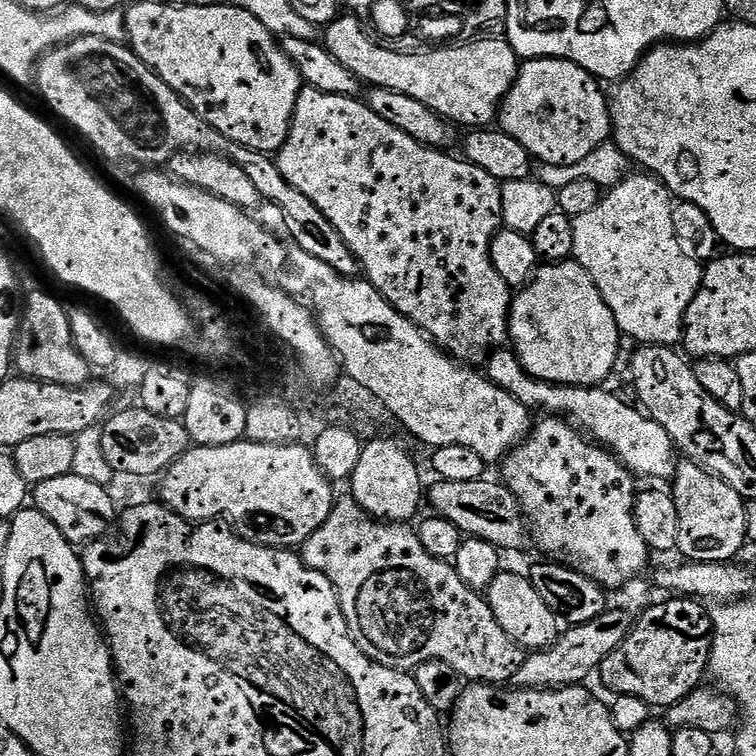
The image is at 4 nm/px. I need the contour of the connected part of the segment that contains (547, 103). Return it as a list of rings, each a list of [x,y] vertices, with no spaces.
[[[524,60],[514,86],[508,91],[508,96],[500,109],[498,127],[500,131],[510,134],[510,138],[518,138],[518,142],[528,151],[528,155],[540,164],[570,166],[574,162],[582,162],[586,154],[594,154],[594,150],[609,143],[612,136],[610,100],[606,92],[604,96],[600,88],[603,88],[601,81],[569,60]]]

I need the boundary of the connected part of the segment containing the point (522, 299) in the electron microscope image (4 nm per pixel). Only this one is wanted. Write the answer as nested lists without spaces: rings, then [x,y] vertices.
[[[569,258],[559,262],[548,262],[543,266],[537,267],[536,275],[513,295],[512,308],[508,312],[508,334],[510,337],[510,347],[516,353],[516,357],[522,362],[522,366],[529,374],[539,380],[545,380],[551,384],[569,384],[579,388],[595,388],[603,385],[605,383],[604,379],[616,372],[615,360],[618,358],[619,340],[622,335],[620,327],[610,310],[610,306],[606,306],[606,298],[602,298],[598,286],[594,286],[590,274],[586,274],[584,267],[576,263],[575,259]]]

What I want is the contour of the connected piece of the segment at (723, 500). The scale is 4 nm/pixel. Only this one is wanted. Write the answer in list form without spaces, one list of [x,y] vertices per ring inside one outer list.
[[[680,462],[676,465],[676,474],[670,481],[670,491],[678,506],[678,546],[676,552],[685,561],[697,564],[722,564],[732,562],[743,550],[748,540],[746,534],[745,501],[724,480],[720,480],[712,472],[706,471],[699,464]]]

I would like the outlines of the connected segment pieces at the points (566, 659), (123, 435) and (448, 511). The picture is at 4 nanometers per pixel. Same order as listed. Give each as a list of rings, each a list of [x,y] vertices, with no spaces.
[[[616,606],[585,624],[565,627],[560,637],[548,648],[532,650],[525,655],[522,670],[514,684],[517,688],[574,688],[585,683],[588,675],[599,669],[602,661],[630,634],[634,616]]]
[[[139,406],[115,412],[103,421],[102,451],[113,471],[121,477],[159,477],[170,465],[178,462],[182,454],[188,452],[190,441],[183,420],[158,418],[158,414],[150,414],[150,410]]]
[[[485,478],[474,482],[446,482],[437,479],[435,483],[426,492],[427,503],[428,500],[432,503],[431,511],[454,522],[454,526],[458,526],[458,530],[465,537],[482,538],[501,550],[520,548],[524,543],[529,543],[530,529],[522,510],[514,494],[510,494],[503,482],[496,481],[495,484],[491,478]]]

